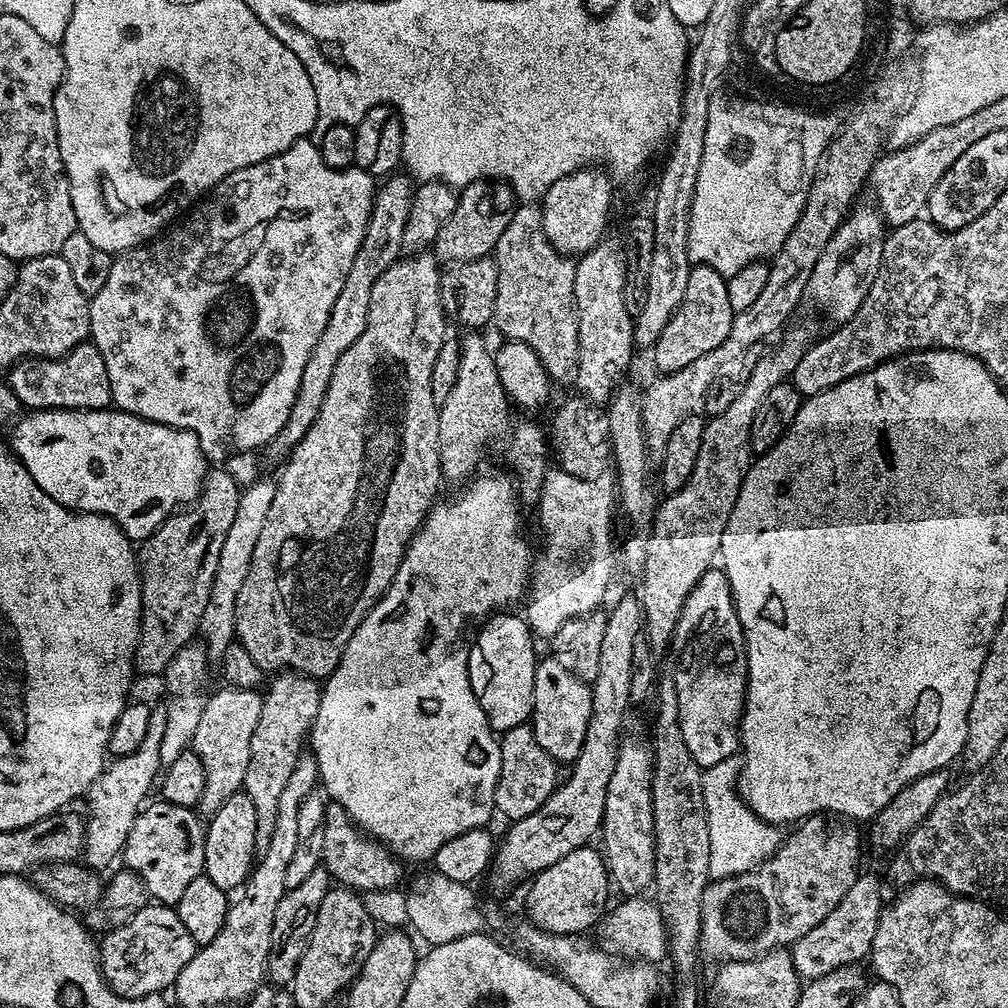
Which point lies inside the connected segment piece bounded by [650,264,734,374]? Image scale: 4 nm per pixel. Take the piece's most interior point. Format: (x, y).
(702, 322)

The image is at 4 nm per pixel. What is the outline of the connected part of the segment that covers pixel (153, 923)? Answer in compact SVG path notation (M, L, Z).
M149 902L134 914L134 918L130 918L130 922L118 926L113 932L103 933L98 956L102 961L105 982L118 995L142 998L163 993L163 988L171 989L196 951L198 946L194 938L190 938L190 930L182 926L182 918L178 918L175 907Z

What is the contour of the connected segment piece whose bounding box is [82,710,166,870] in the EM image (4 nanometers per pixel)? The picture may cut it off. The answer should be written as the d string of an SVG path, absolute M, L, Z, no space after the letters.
M152 710L142 744L133 753L115 757L101 772L100 777L88 787L86 801L88 800L89 813L87 812L84 826L84 851L82 853L88 867L104 870L104 867L115 856L117 859L123 853L124 843L130 834L132 823L140 815L142 805L149 799L147 798L148 790L151 786L153 789L161 771L159 746L162 743L165 727L166 714L164 711Z

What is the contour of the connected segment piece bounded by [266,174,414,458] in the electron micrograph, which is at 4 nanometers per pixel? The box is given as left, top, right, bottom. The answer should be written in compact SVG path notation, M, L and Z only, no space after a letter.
M407 174L398 175L389 175L383 181L385 184L375 189L370 218L366 222L366 234L362 234L362 246L358 246L358 254L354 254L354 262L350 262L346 282L342 282L342 290L330 310L330 318L326 318L326 330L322 330L318 342L314 342L314 350L310 350L310 358L306 358L306 370L302 370L302 382L298 386L294 406L290 406L290 414L280 433L267 445L266 452L272 456L287 457L304 437L306 430L314 426L314 418L318 418L318 410L330 386L330 378L334 378L334 366L338 366L338 358L342 358L342 354L346 354L346 350L350 350L350 346L362 338L362 330L366 330L366 318L370 314L370 290L374 290L374 282L378 282L388 267L401 259L402 234L406 234L414 180Z

